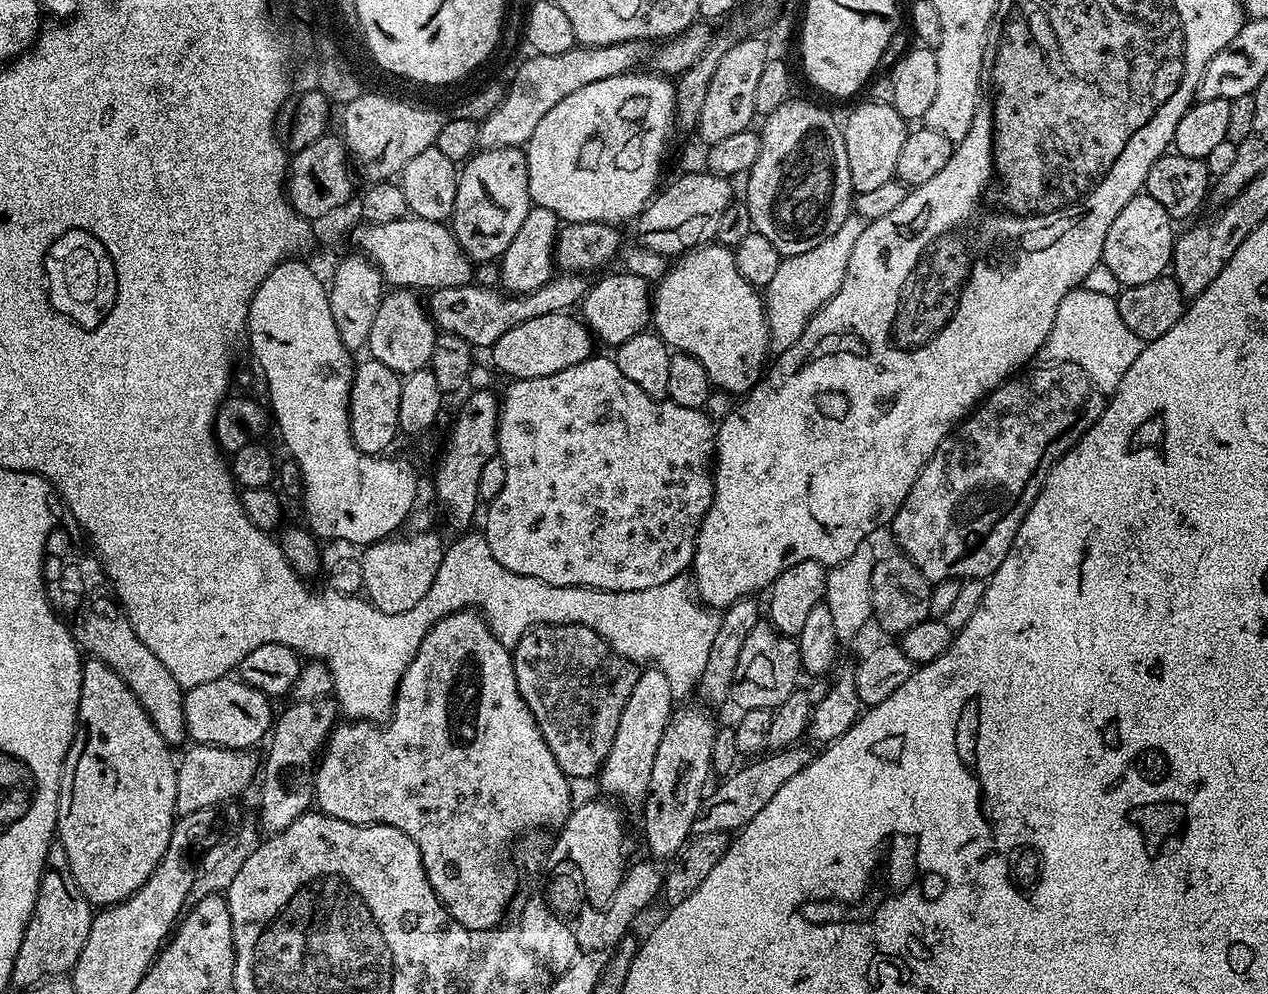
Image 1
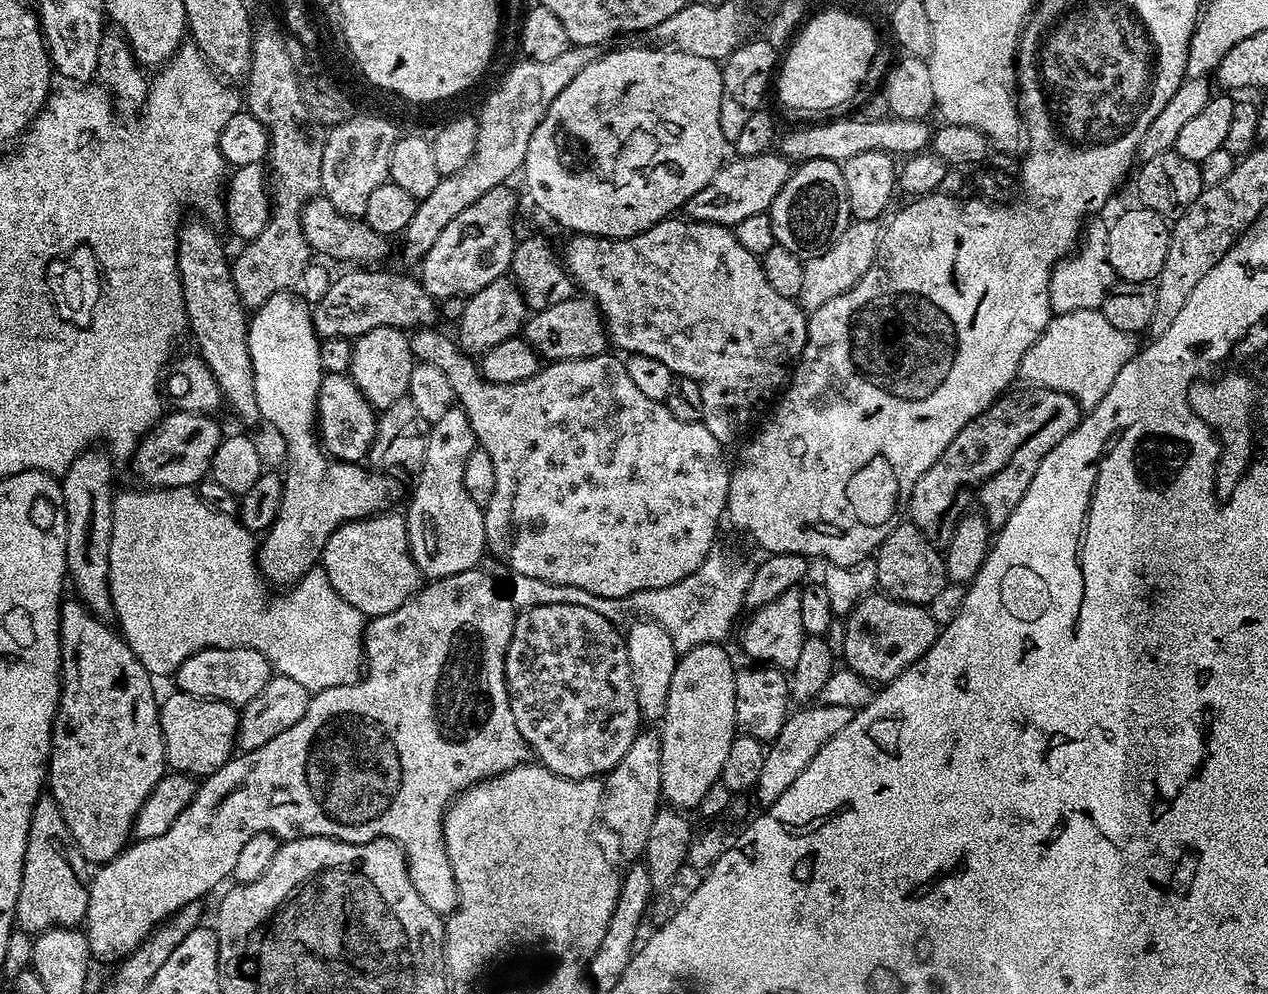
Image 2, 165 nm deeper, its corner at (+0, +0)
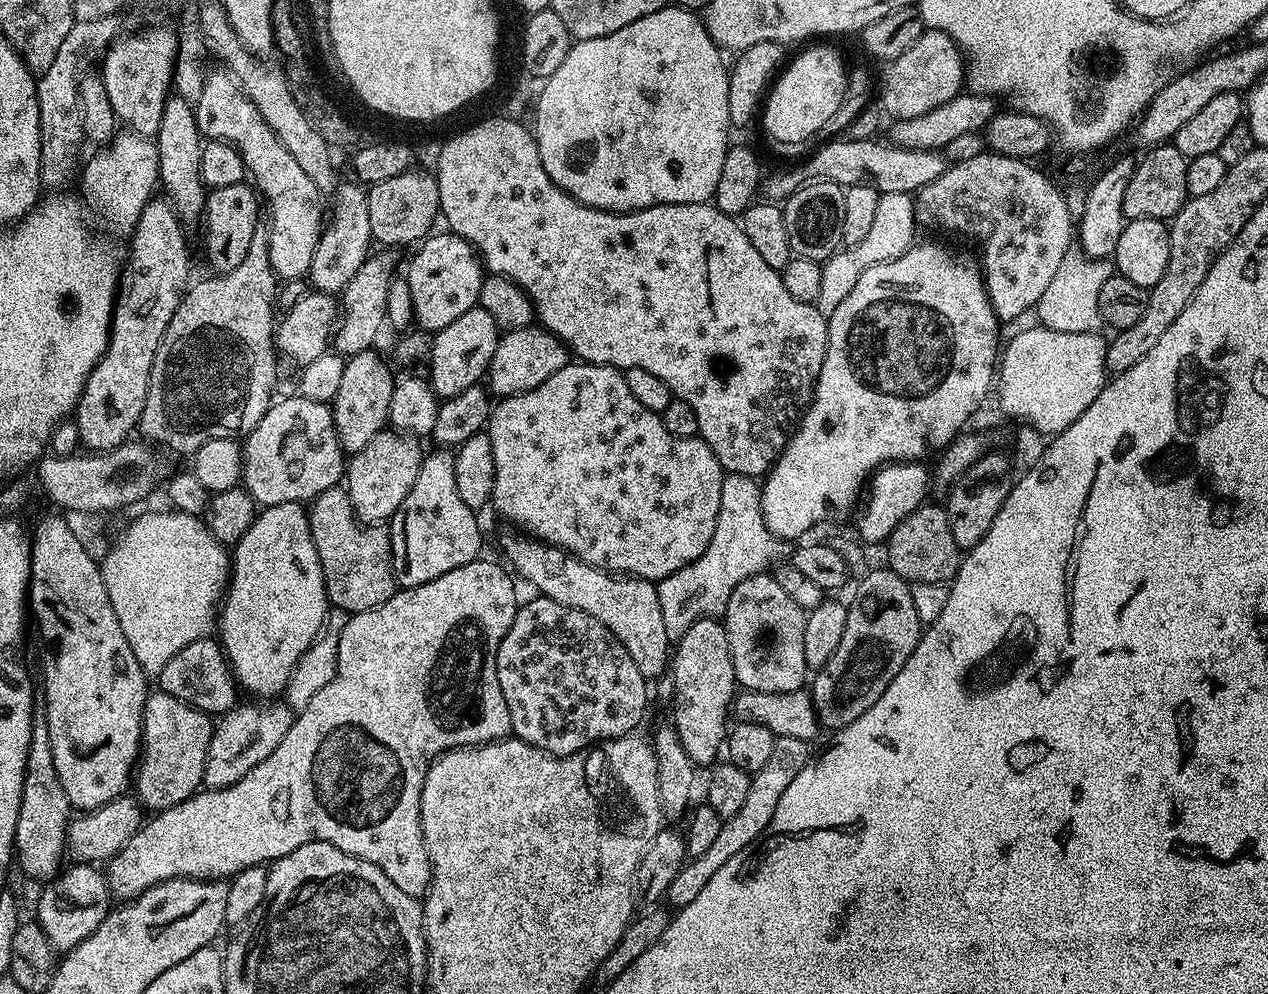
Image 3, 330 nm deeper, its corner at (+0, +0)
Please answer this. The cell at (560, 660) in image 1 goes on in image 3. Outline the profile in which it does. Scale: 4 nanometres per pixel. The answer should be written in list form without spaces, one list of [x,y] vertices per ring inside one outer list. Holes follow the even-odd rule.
[[[540,595],[534,602],[517,607],[514,622],[510,626],[510,630],[506,630],[506,638],[502,638],[502,642],[498,646],[496,673],[498,674],[498,686],[502,686],[502,698],[506,698],[506,710],[510,710],[511,735],[530,746],[549,752],[552,756],[572,756],[576,752],[593,747],[597,742],[635,733],[639,729],[636,727],[639,726],[644,711],[648,708],[648,700],[650,704],[649,681],[645,680],[642,670],[638,670],[638,666],[634,666],[634,658],[630,658],[630,654],[626,654],[622,642],[618,642],[618,638],[614,638],[614,634],[610,634],[610,630],[606,630],[606,626],[602,626],[602,622],[598,622],[598,618],[586,614],[580,608],[562,606],[562,602],[554,602],[548,596]]]

